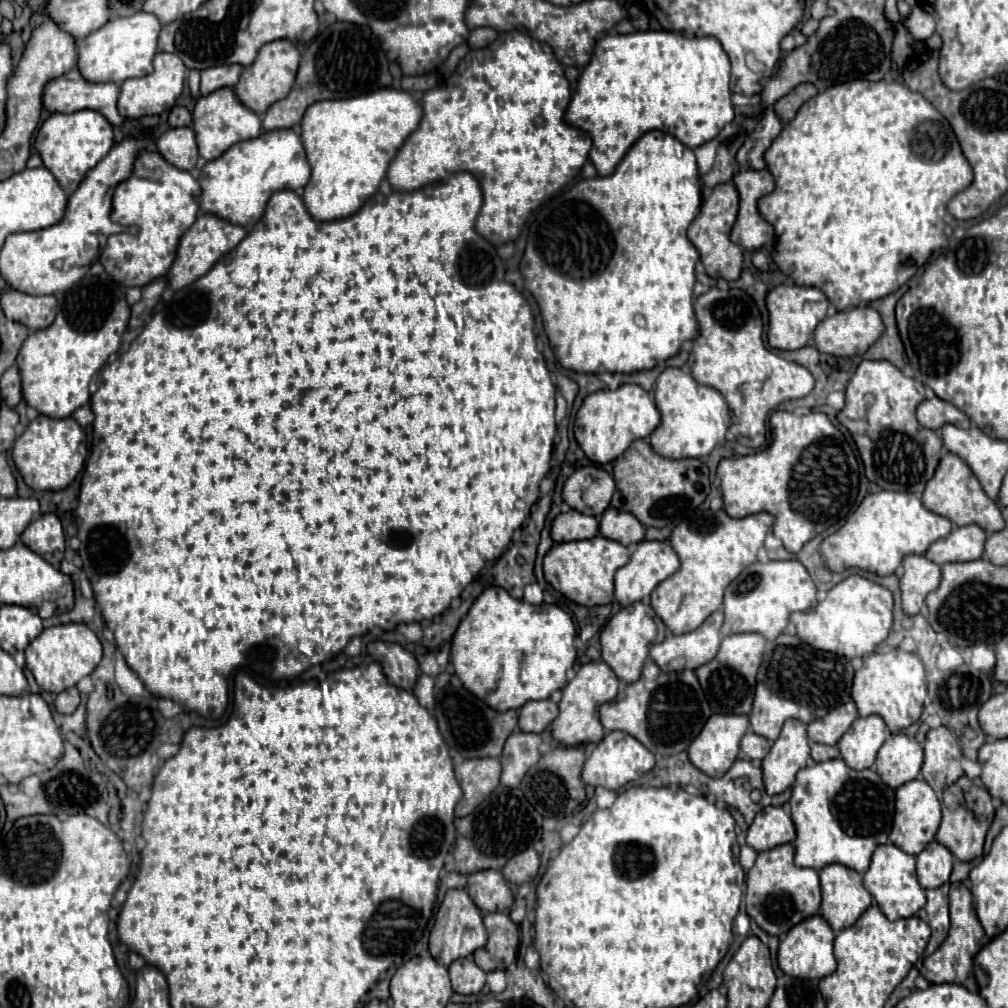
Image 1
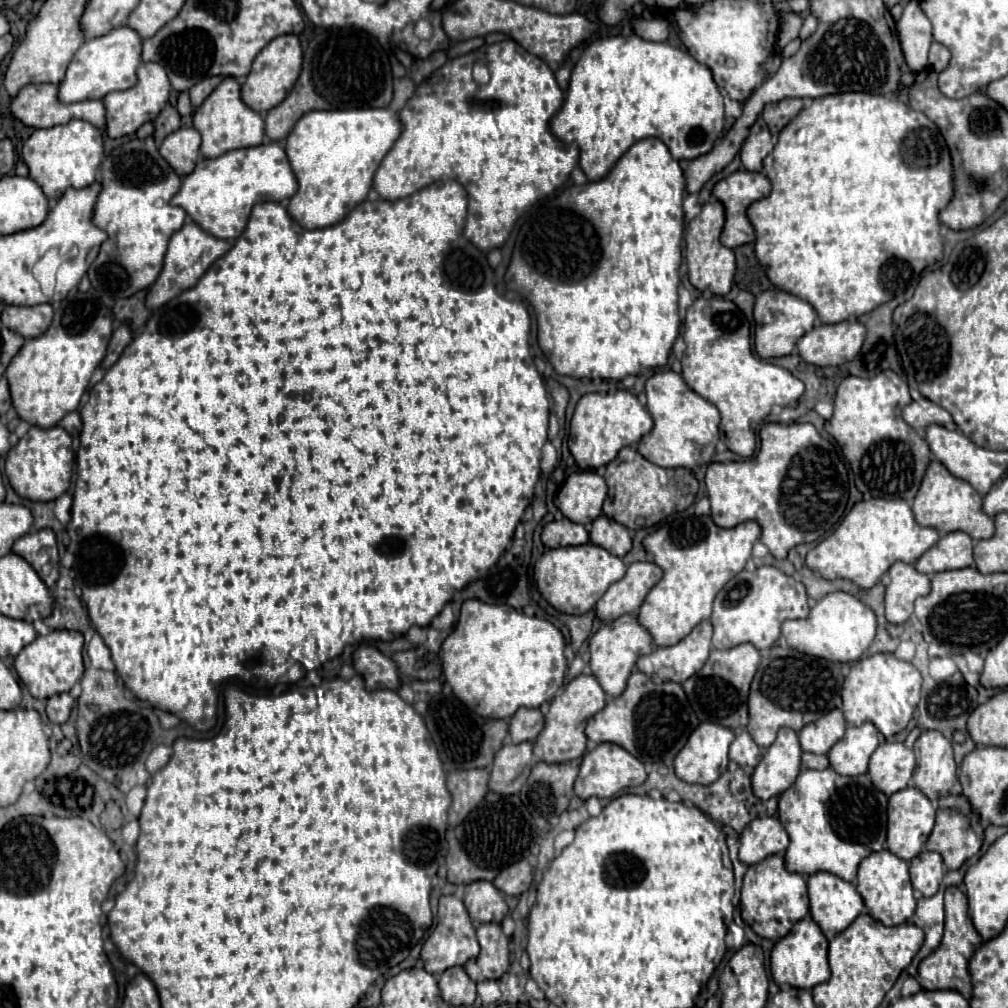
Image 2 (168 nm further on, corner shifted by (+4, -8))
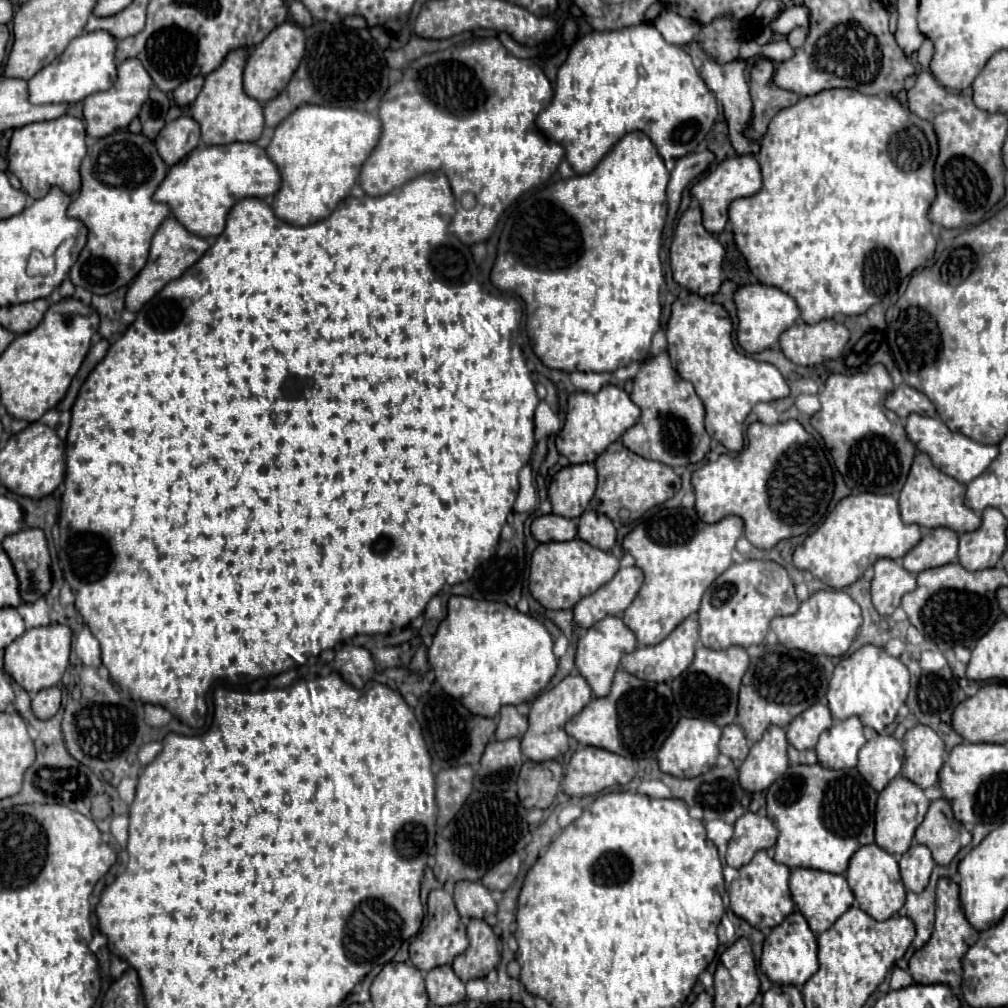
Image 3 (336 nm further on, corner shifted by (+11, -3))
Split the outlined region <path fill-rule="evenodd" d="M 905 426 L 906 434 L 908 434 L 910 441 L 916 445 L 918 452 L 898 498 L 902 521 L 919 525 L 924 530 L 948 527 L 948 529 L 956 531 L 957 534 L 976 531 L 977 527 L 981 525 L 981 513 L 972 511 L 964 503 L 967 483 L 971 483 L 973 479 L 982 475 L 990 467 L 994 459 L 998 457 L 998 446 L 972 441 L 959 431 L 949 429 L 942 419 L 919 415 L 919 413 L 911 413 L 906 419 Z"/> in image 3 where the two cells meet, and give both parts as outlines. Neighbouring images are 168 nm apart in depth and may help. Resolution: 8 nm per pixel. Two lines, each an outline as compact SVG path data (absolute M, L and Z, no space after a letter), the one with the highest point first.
M911 413L906 419L905 426L906 434L908 434L910 441L916 445L917 450L928 454L936 468L940 468L940 471L952 476L959 483L971 483L973 479L982 475L990 467L999 454L997 445L986 445L972 441L959 431L949 429L940 418Z
M918 451L898 498L902 521L919 525L924 530L948 527L957 534L976 531L981 525L981 513L966 507L966 490L967 484L959 483L952 476L944 474L932 464L928 454Z

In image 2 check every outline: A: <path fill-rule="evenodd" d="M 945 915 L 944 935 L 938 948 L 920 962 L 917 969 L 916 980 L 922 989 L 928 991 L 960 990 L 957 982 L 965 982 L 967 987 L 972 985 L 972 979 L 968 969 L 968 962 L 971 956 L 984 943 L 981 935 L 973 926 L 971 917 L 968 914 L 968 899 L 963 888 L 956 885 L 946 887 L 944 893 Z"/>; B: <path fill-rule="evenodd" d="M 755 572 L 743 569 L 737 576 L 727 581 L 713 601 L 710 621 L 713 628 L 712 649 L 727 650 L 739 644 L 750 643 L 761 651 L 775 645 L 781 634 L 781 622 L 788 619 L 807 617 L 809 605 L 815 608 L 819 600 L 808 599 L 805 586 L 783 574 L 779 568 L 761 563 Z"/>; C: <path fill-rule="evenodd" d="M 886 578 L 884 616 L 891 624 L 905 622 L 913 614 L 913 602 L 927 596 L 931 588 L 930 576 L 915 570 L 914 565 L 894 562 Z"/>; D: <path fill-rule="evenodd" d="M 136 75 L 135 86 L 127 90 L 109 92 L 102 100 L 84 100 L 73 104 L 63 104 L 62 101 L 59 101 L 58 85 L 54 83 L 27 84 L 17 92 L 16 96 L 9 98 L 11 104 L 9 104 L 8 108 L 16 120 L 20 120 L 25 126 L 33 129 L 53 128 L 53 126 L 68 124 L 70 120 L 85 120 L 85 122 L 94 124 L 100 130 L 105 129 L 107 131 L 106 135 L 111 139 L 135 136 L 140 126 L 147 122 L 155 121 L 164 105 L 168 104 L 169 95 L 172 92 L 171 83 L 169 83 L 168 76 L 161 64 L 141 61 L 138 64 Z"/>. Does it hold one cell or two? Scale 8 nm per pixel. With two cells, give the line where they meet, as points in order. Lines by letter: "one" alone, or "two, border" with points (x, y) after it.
A: one
B: one
C: one
D: two, border (102, 100), (104, 114), (105, 128)

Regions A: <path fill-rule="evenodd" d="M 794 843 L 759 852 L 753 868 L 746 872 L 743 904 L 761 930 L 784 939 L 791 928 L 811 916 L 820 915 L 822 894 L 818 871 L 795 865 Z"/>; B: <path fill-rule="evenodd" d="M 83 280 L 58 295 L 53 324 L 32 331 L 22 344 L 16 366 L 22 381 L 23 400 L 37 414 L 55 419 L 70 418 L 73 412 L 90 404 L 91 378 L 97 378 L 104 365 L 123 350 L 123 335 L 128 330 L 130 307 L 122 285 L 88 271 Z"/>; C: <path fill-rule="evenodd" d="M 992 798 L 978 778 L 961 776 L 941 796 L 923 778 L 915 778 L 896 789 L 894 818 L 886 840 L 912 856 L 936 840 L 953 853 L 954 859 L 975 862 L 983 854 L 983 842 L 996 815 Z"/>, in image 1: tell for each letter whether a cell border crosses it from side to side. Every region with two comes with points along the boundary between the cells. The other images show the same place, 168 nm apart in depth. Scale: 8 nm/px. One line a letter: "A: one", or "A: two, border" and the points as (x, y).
A: one
B: one
C: two, border (941, 796), (939, 799), (941, 821), (936, 829), (934, 839)

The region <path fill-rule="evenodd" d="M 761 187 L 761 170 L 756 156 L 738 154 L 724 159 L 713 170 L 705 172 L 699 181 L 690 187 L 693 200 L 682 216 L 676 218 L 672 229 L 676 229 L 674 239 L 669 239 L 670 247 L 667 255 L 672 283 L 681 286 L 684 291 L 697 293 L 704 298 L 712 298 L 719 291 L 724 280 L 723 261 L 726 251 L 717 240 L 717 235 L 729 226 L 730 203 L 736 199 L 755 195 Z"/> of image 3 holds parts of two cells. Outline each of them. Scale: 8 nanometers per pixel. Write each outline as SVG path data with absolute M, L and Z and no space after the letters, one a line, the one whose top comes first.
M734 154L731 158L720 162L713 170L705 172L699 181L690 187L689 191L692 199L697 200L702 208L703 224L706 231L717 236L729 226L728 208L730 203L736 199L755 195L761 187L761 170L756 156Z
M692 200L688 209L682 216L676 218L672 230L674 239L669 239L669 265L672 274L672 283L681 286L684 291L697 293L700 297L712 298L719 291L723 278L723 261L725 259L725 248L717 240L717 236L706 231L703 224L702 208L699 202Z

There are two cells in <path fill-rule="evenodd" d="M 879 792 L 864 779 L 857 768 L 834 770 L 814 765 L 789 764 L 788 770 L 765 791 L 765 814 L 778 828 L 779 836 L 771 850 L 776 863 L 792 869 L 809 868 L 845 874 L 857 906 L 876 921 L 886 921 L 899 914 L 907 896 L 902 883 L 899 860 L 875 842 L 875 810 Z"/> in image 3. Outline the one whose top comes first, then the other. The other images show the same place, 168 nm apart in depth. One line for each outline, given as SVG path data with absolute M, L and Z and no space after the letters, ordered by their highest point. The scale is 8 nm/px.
M789 764L788 770L765 791L765 814L778 828L779 836L771 850L776 863L792 869L809 868L846 874L852 855L859 847L875 842L875 810L879 792L864 779L857 768L834 770L814 765Z
M876 842L863 845L852 855L846 870L847 883L854 893L857 906L868 913L876 921L886 921L899 914L907 896L907 889L902 883L899 860L895 855L887 853Z

